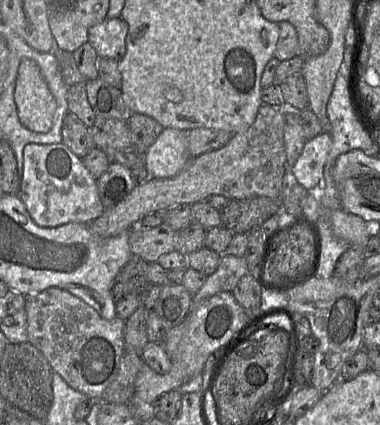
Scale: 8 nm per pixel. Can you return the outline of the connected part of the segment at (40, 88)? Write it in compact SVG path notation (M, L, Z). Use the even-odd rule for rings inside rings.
M24 59L19 65L14 99L25 128L35 133L51 130L57 103L33 60Z

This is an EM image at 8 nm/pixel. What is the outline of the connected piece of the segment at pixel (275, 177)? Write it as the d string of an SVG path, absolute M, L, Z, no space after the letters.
M261 103L253 124L234 134L225 146L192 158L188 165L172 178L150 179L136 185L114 207L105 210L99 218L87 224L88 228L99 237L109 238L131 230L151 212L167 211L181 204L192 205L207 201L213 195L221 195L229 200L259 196L278 198L286 173L284 126L284 103L280 106Z

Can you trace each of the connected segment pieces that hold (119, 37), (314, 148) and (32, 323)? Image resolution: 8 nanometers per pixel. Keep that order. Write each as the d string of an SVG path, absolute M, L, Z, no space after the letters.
M121 17L105 19L88 30L88 42L100 58L120 61L126 53L128 24Z
M321 132L305 142L303 149L291 168L295 181L310 190L318 186L323 178L323 169L331 147L331 136Z
M50 287L42 292L25 295L27 314L27 337L49 362L53 371L60 375L73 389L93 400L101 395L117 375L122 356L125 353L125 321L118 316L112 320L103 319L92 307L70 292Z

